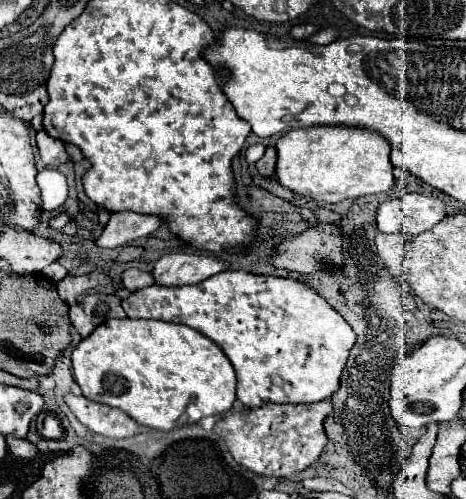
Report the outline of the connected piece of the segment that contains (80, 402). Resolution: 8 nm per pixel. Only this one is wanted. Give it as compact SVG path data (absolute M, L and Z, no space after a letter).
M66 396L66 404L72 408L76 418L88 426L92 432L102 434L106 438L130 438L140 432L140 424L134 422L128 414L116 408L108 408L104 404L96 404L84 396Z

